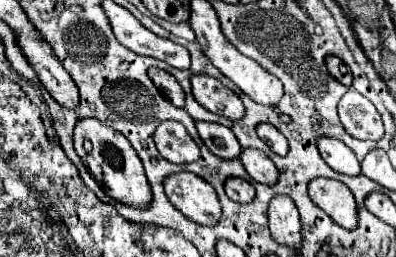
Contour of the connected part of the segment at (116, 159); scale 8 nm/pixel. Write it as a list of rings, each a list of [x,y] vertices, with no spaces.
[[[84,117],[76,121],[72,139],[74,139],[74,149],[78,157],[84,161],[84,165],[94,175],[94,179],[102,185],[108,197],[128,203],[128,205],[136,205],[136,207],[144,207],[152,199],[150,185],[142,169],[142,161],[134,153],[134,147],[122,133],[118,133],[116,129],[108,127],[106,123],[94,117]]]

